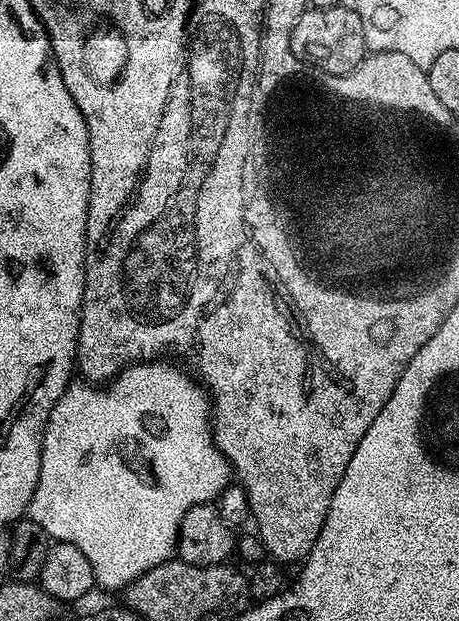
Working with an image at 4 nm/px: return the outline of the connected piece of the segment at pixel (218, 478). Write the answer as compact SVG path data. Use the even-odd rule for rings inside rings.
M145 360L133 362L124 367L110 384L97 388L84 380L73 380L62 392L58 404L50 412L50 420L46 424L46 432L42 440L42 464L38 472L38 484L34 488L34 496L26 511L27 517L47 532L49 539L66 544L74 544L79 548L86 560L90 560L90 568L94 568L96 586L104 590L123 591L129 584L141 578L150 568L158 568L158 564L169 561L176 554L176 537L180 531L180 521L190 508L207 506L219 499L220 493L233 481L232 465L224 458L224 454L216 446L212 438L212 419L210 417L210 394L207 389L191 373L179 370L172 360Z

